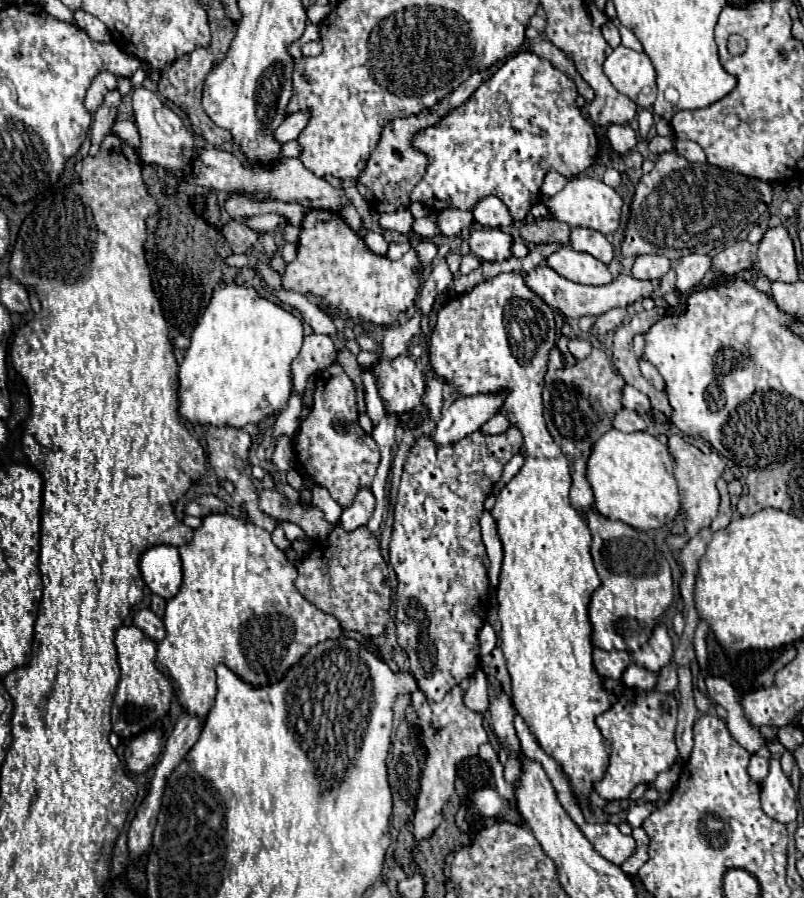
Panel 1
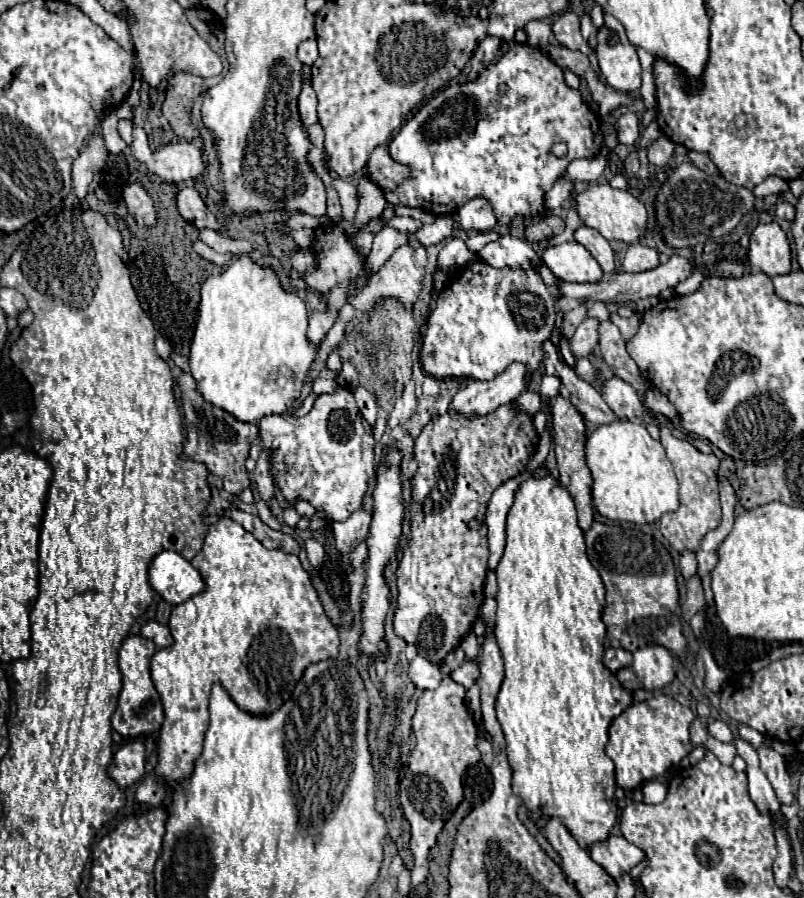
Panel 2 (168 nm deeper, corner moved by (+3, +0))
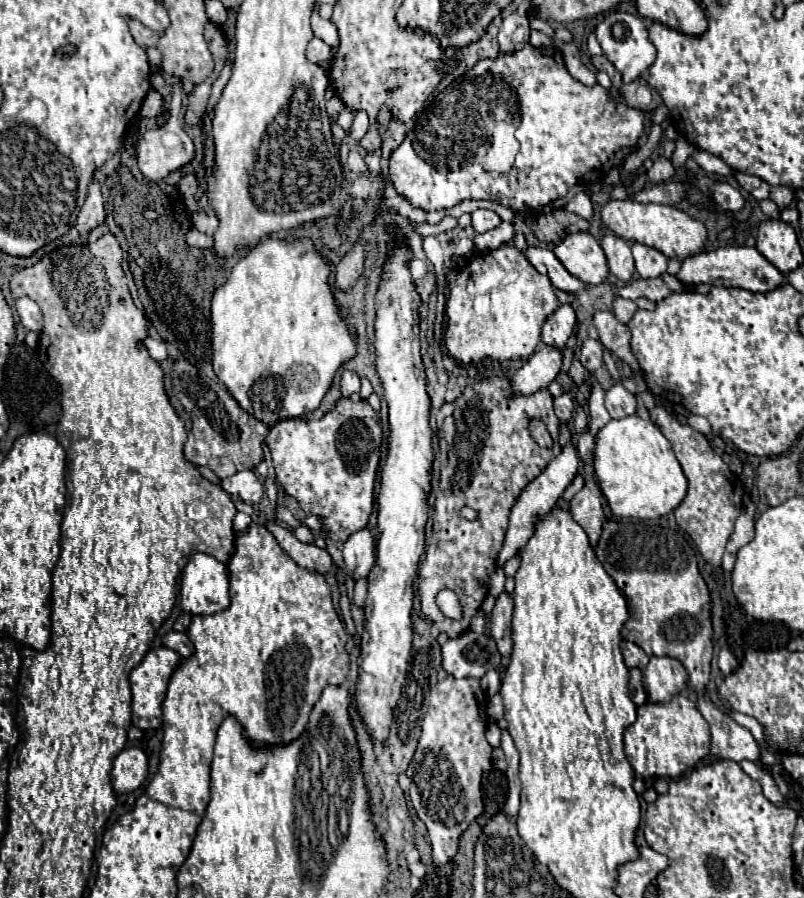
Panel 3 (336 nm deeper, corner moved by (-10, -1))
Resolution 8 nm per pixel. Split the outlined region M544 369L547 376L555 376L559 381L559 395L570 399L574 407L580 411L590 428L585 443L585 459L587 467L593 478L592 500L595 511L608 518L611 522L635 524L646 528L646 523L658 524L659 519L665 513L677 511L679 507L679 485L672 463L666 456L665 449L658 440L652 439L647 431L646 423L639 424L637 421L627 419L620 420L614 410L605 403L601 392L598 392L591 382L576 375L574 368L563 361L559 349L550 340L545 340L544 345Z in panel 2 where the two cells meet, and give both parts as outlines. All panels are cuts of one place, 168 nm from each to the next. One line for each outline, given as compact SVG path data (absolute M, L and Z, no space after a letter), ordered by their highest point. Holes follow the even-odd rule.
M545 340L544 369L547 376L555 376L559 381L559 395L570 399L574 407L580 411L590 429L621 421L614 410L605 403L601 392L598 392L591 382L576 375L574 368L563 361L559 349L550 340Z
M622 419L590 429L585 459L593 478L593 507L611 522L646 528L646 523L656 525L665 513L677 511L679 485L674 468L662 444L647 431L646 423Z

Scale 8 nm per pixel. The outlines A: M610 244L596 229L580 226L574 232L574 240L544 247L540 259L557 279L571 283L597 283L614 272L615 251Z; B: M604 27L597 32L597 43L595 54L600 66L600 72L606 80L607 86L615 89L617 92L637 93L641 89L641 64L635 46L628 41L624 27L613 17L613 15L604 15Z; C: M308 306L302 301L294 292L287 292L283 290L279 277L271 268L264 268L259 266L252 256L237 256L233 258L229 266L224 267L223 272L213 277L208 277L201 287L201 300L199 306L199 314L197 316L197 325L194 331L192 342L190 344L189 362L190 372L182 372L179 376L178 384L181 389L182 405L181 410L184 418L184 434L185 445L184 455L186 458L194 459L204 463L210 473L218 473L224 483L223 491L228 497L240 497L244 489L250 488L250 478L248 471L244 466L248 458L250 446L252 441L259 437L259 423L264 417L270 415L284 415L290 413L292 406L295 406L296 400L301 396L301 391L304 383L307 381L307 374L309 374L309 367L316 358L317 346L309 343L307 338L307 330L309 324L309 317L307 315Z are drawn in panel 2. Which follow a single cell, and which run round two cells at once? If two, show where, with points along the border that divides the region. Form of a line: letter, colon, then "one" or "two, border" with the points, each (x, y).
A: two, border (574, 240), (579, 242), (591, 254), (604, 276)
B: one
C: two, border (190, 372), (195, 383), (195, 389), (207, 402), (222, 408), (239, 420), (256, 424)

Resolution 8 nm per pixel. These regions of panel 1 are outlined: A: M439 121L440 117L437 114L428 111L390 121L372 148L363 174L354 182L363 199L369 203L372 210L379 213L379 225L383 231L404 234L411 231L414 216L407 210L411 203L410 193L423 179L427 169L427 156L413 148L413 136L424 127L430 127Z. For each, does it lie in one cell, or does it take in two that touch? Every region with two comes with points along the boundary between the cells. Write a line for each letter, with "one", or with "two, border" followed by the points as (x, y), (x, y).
A: two, border (406, 210), (394, 210), (379, 214)

